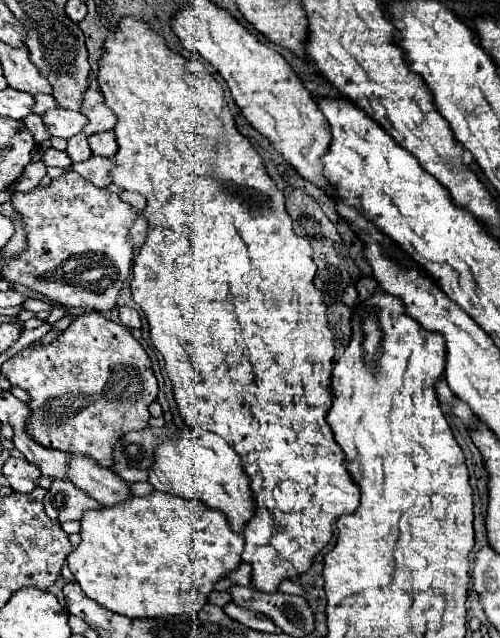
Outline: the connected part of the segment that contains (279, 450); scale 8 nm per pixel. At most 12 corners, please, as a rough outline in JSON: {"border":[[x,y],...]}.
{"border":[[120,19],[112,183],[188,427],[276,593],[360,489],[316,263],[224,89]]}

